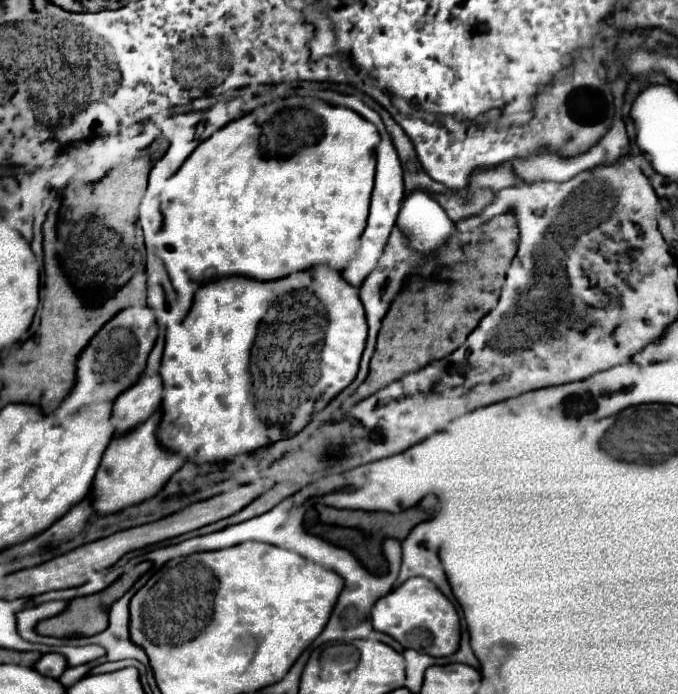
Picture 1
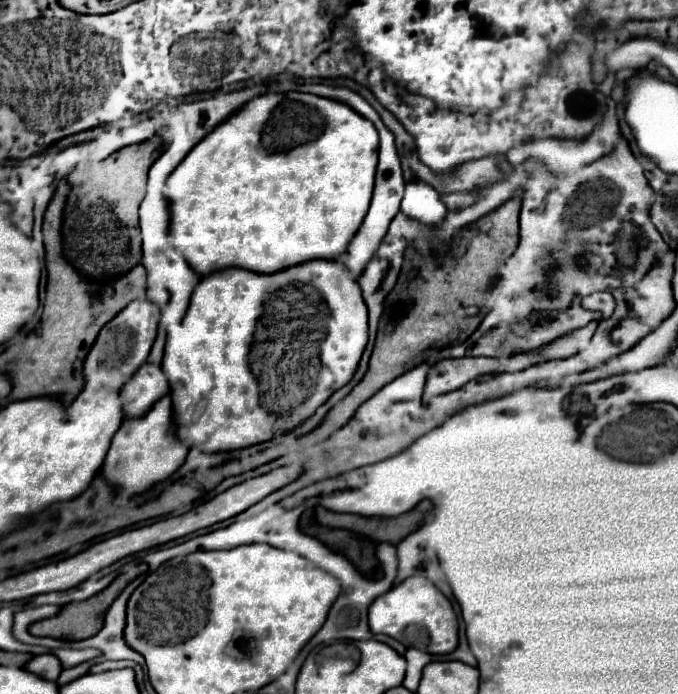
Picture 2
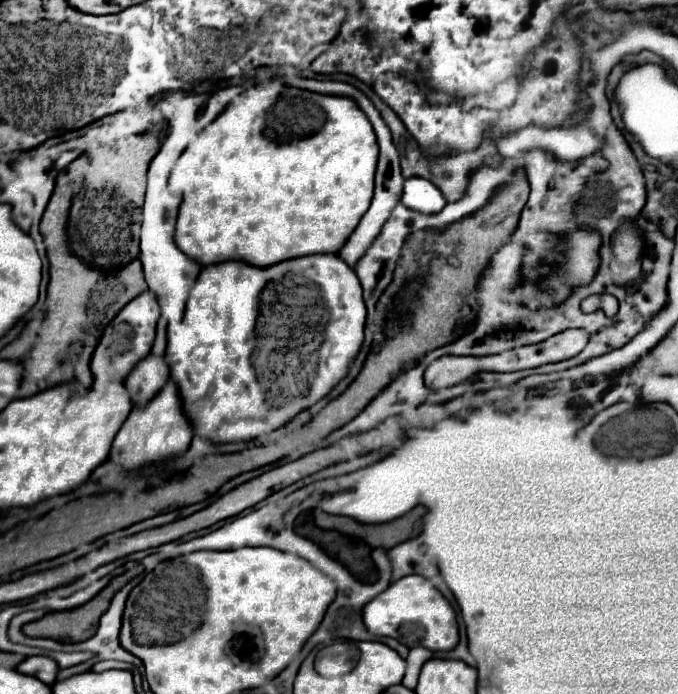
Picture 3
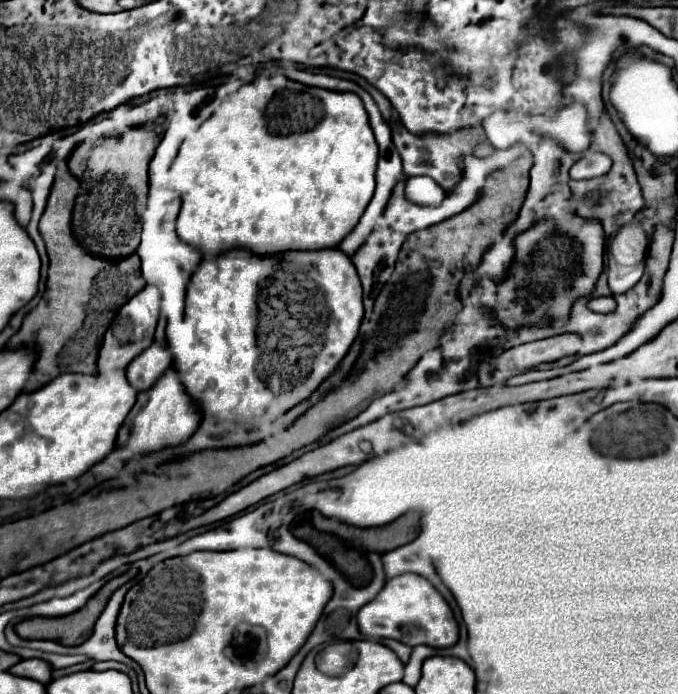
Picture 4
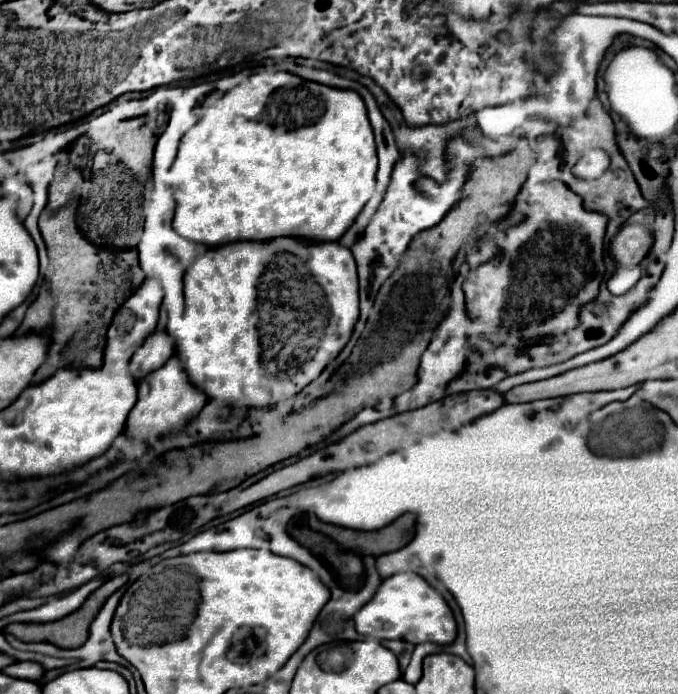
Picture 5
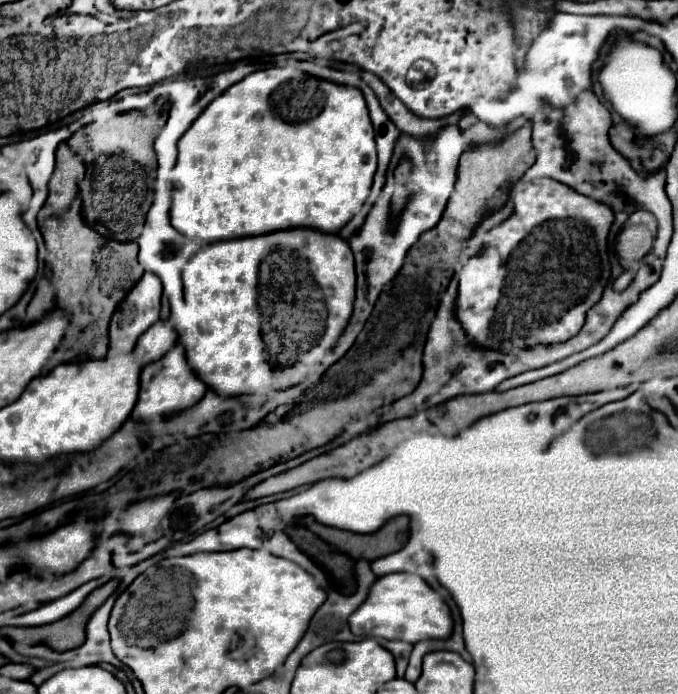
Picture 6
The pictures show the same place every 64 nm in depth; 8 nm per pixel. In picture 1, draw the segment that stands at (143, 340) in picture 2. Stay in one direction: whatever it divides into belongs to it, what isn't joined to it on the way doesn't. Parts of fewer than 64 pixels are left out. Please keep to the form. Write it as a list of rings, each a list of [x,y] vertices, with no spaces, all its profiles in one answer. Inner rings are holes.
[[[130,306],[116,314],[104,328],[92,338],[84,354],[78,358],[78,382],[70,396],[62,402],[54,416],[64,416],[80,406],[98,402],[98,400],[116,400],[120,392],[130,388],[146,368],[146,358],[156,340],[156,316],[148,306]]]

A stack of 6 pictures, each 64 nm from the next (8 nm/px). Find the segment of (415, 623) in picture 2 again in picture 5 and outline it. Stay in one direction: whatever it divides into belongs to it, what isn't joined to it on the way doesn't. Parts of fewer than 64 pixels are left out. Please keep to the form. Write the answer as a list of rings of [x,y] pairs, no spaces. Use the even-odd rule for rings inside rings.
[[[402,572],[382,580],[376,594],[354,614],[354,628],[360,636],[376,640],[406,640],[410,644],[450,644],[456,638],[456,622],[444,598],[418,574]]]

